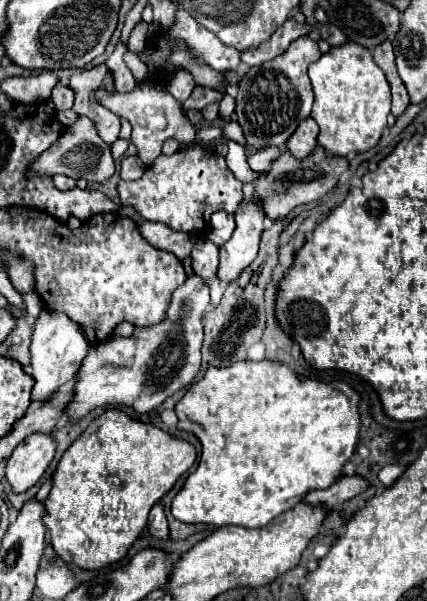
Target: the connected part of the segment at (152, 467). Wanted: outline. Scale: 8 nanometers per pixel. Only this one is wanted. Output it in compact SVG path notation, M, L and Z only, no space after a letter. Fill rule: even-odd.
M108 409L104 415L94 419L88 429L66 449L52 477L52 489L44 501L46 515L42 521L50 531L52 547L58 557L86 571L102 569L126 557L132 543L144 531L154 503L158 503L160 497L174 487L178 477L186 473L194 461L196 451L188 441L176 439L158 427L134 421L118 409Z

